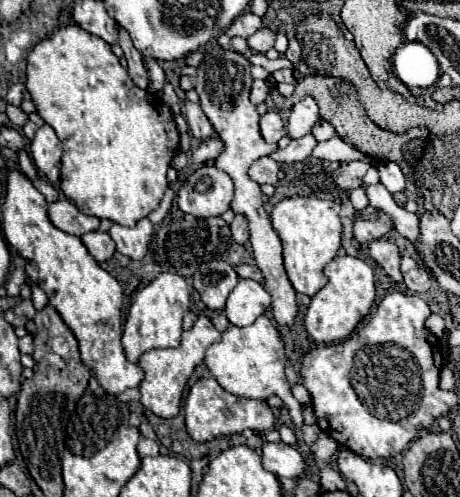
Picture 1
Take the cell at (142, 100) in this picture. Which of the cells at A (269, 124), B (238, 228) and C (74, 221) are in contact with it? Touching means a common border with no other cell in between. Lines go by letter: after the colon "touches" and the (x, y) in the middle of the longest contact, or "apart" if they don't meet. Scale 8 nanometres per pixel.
A: apart
B: apart
C: touches (79, 207)

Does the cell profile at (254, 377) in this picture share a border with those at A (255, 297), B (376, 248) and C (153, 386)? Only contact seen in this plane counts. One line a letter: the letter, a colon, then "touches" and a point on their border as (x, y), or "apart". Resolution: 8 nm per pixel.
A: touches (251, 323)
B: apart
C: touches (211, 345)

